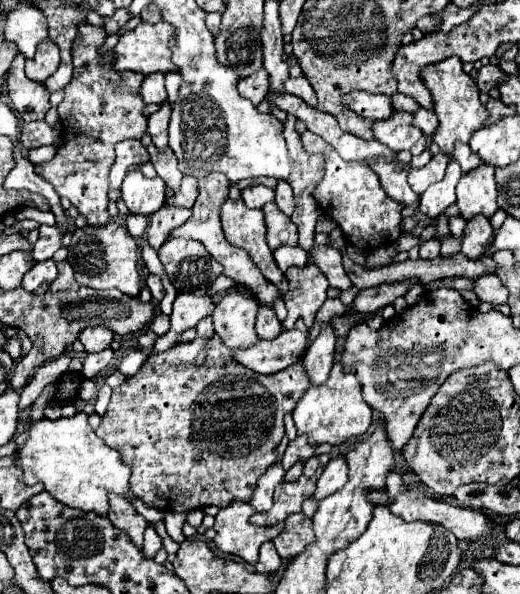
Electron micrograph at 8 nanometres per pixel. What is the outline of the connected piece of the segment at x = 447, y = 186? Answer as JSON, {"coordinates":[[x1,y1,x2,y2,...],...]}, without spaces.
{"coordinates":[[450,161,446,175,440,183,430,185,422,195,420,195,420,211,428,217,438,217,446,207,450,207,452,203,456,203,456,183,462,177,460,165,456,165,456,161]]}

